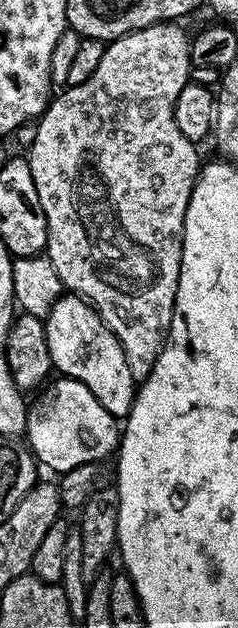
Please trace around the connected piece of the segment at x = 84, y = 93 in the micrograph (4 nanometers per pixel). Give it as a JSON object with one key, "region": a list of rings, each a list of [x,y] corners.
{"region":[[[178,22],[153,24],[147,28],[138,28],[135,32],[124,34],[120,38],[109,41],[104,50],[104,58],[100,58],[100,66],[96,66],[92,78],[83,84],[71,84],[53,97],[37,121],[38,129],[34,132],[34,141],[30,144],[30,169],[32,182],[36,182],[36,194],[40,194],[40,206],[44,210],[44,218],[48,222],[48,242],[45,255],[49,256],[52,266],[56,266],[56,274],[60,274],[60,282],[67,293],[87,300],[100,314],[100,318],[112,330],[114,337],[124,350],[124,358],[128,362],[128,370],[132,370],[132,378],[136,382],[144,381],[152,374],[152,366],[162,352],[170,334],[170,323],[176,302],[176,290],[180,278],[180,262],[182,261],[182,231],[184,230],[184,214],[188,210],[188,202],[192,198],[192,190],[200,175],[198,164],[199,149],[176,126],[176,98],[184,86],[191,83],[190,66],[191,37],[186,36]]]}

